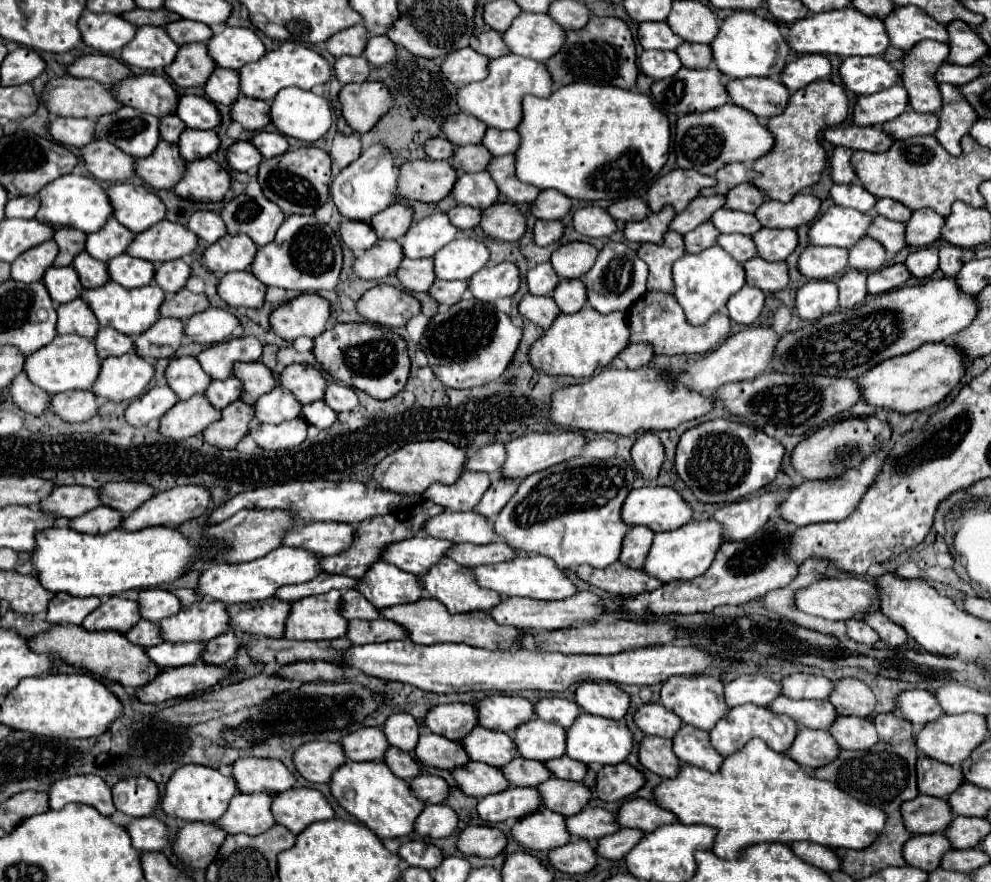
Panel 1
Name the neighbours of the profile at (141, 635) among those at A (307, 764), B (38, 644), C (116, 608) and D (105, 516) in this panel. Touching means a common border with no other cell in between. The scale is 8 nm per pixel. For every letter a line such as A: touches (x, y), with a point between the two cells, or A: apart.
A: apart
B: touches (132, 643)
C: touches (132, 626)
D: apart

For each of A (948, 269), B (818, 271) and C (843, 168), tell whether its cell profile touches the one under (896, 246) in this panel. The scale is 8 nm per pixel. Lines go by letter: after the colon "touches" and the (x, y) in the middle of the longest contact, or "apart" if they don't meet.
A: apart
B: apart
C: apart

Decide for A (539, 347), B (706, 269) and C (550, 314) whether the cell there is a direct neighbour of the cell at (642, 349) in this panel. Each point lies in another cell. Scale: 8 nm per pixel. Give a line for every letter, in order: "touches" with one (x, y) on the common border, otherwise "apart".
A: touches (624, 349)
B: apart
C: apart

